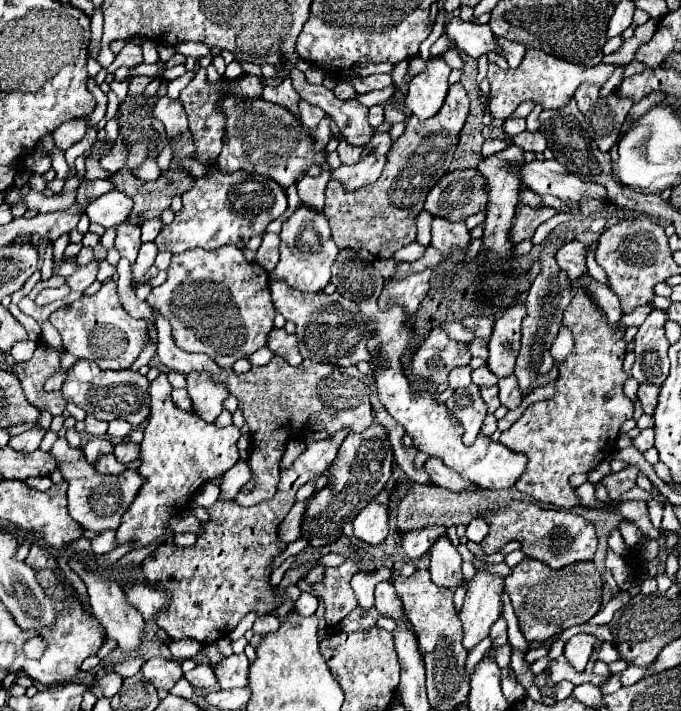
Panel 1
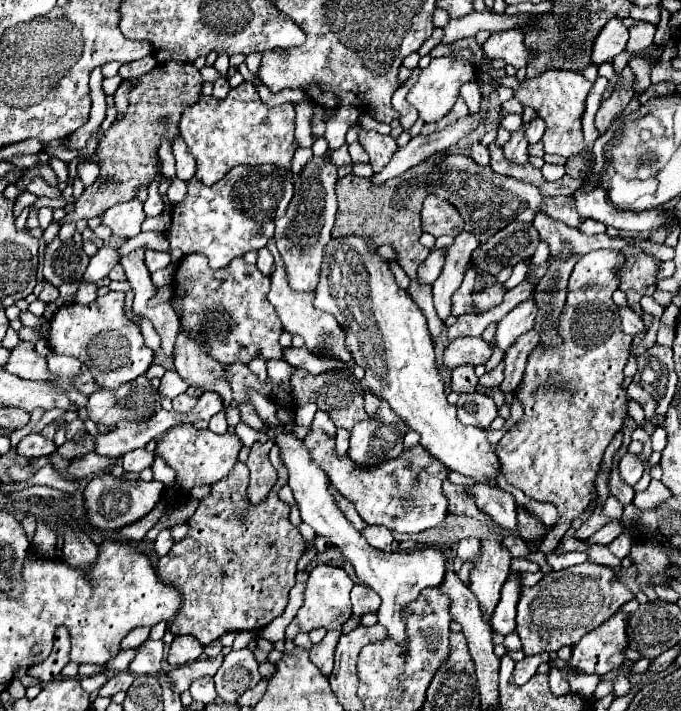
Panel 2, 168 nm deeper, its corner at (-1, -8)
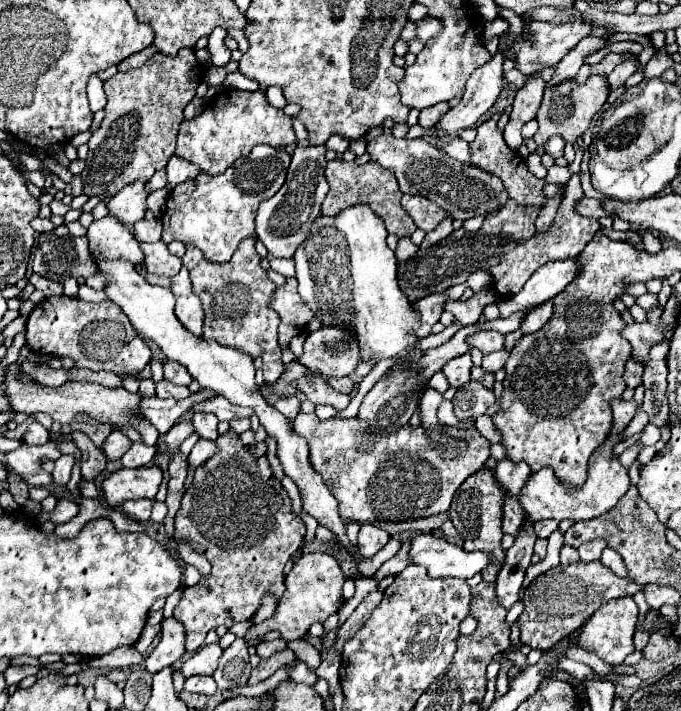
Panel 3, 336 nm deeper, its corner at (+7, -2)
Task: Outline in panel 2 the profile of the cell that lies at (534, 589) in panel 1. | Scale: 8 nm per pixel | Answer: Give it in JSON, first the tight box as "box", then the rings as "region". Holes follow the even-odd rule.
{"box":[516,562,634,656],"region":[[[584,562],[558,572],[552,570],[536,586],[522,586],[522,598],[516,608],[516,632],[522,640],[522,650],[526,656],[532,656],[556,652],[562,646],[576,646],[584,634],[598,628],[632,598],[634,594],[606,566]]]}

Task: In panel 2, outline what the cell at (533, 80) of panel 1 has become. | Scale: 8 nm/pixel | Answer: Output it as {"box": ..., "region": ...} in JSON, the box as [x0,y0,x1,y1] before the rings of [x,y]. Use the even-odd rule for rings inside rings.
{"box":[514,70,592,158],"region":[[[544,70],[536,78],[526,78],[524,82],[520,82],[518,88],[514,88],[514,98],[522,106],[534,108],[536,114],[546,122],[546,132],[541,139],[544,152],[560,154],[564,158],[582,152],[584,142],[580,120],[584,112],[584,100],[590,88],[592,82],[588,82],[580,72],[570,70]]]}

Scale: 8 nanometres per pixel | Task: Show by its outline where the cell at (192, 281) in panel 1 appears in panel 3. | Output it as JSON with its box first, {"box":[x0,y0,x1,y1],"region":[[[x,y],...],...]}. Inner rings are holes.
{"box":[182,238,284,384],"region":[[[256,238],[242,240],[240,248],[226,264],[206,260],[200,248],[194,248],[194,244],[186,244],[182,264],[188,268],[194,292],[202,300],[206,340],[216,340],[222,346],[238,348],[252,358],[260,356],[264,360],[264,378],[266,382],[274,384],[284,372],[282,350],[278,344],[280,316],[270,308],[270,298],[274,296],[276,286],[268,278],[266,270],[262,270],[254,244]]]}

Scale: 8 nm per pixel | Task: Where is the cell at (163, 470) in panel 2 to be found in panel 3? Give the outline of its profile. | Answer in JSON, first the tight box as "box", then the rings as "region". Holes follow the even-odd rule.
{"box":[158,412,196,454],"region":[[[188,412],[186,416],[182,416],[180,418],[180,422],[166,434],[166,438],[160,438],[158,440],[158,444],[162,444],[162,442],[166,442],[166,446],[168,446],[168,454],[174,454],[174,450],[176,450],[176,446],[180,446],[190,434],[194,434],[196,430],[194,430],[194,424],[192,424],[192,412]]]}

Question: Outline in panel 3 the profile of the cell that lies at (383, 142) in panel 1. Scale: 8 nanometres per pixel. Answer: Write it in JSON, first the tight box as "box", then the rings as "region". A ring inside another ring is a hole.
{"box":[436,52,506,136],"region":[[[498,52],[486,62],[486,66],[478,68],[468,78],[462,102],[456,108],[450,108],[442,116],[442,120],[436,124],[440,130],[444,130],[448,136],[456,136],[458,130],[476,126],[480,116],[488,108],[492,108],[492,104],[496,102],[496,98],[502,90],[504,60],[506,60],[506,56],[502,52]]]}

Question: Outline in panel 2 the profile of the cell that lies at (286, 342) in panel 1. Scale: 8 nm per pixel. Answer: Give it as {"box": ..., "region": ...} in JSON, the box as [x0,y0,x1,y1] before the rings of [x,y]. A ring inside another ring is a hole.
{"box":[284,348,348,374],"region":[[[286,348],[284,360],[294,368],[304,368],[310,374],[320,374],[334,368],[348,368],[348,364],[336,360],[336,358],[318,358],[306,348]]]}

